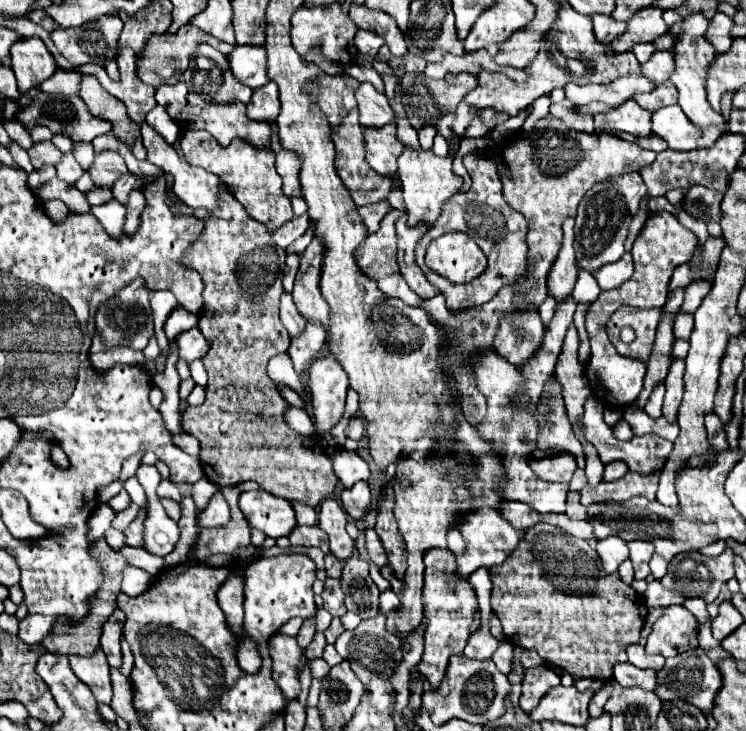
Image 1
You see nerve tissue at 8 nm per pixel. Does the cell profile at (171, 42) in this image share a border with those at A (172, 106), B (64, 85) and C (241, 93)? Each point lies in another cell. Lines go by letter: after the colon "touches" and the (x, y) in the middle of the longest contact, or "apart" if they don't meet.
A: touches (168, 84)
B: apart
C: touches (196, 50)

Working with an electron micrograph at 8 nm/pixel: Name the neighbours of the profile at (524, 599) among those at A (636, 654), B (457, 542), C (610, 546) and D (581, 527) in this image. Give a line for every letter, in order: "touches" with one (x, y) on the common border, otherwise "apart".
A: touches (627, 647)
B: apart
C: touches (601, 560)
D: touches (580, 537)

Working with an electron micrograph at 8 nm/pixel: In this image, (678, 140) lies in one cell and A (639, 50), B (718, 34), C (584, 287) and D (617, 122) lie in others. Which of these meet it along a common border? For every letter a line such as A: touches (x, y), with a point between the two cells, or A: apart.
A: apart
B: apart
C: apart
D: touches (650, 122)

